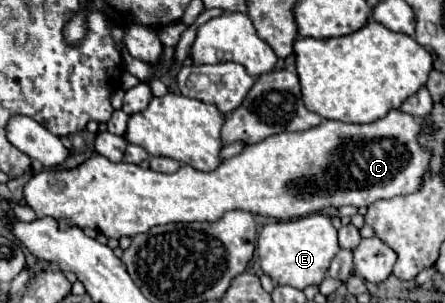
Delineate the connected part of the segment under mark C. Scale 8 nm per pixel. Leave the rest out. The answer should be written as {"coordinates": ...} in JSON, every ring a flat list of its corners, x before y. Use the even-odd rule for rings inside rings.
{"coordinates":[[393,109,389,111,385,117,373,121,373,123,365,123,365,125,359,125,359,123,343,123,343,121,329,121,329,119,323,119,317,127,311,127,311,129,305,129,305,131,297,131,297,133,279,133,279,135,271,135,267,139,263,139,261,143,255,143,255,145,247,145,239,155,223,161,215,171,209,171,209,173,203,173,203,171,197,171,193,169,191,165,181,165,179,171,171,173,171,175,165,175,165,173,157,173,157,171,151,171,151,169,143,169,139,165,133,165,133,163,113,163,109,161,107,157,103,155,93,155,89,157,87,161,83,161,81,165,73,167,73,169,43,169,39,173,35,173,31,179,39,179,39,183,35,183,35,195,51,195,51,205,47,203,37,203,35,205,35,213,37,217,43,217,43,215,51,215,59,221,65,221,69,219,73,225,85,229,97,229,99,233,103,233,105,237,113,237,113,239,119,239,119,237,135,237,137,233,145,233,149,231,151,227,155,225,167,225,167,223,189,223,189,221,217,221,219,217,223,217,227,211,233,211,233,209,243,209,243,211,249,211,249,213,259,213,259,215,265,215,265,217,275,217,275,219,297,219,297,217,303,217,303,215,311,215,311,213,321,213,323,209,327,207,343,207,343,205,353,205,353,207,367,207,371,205,373,201,377,199,389,199,389,197,395,197,395,195,407,195,411,191,417,191,419,189,419,183,421,183,421,177,427,169,427,163,429,163,429,151,425,151,423,147,419,147,417,143,417,133,421,129,421,123,413,117,413,115,407,115,399,109]]}

